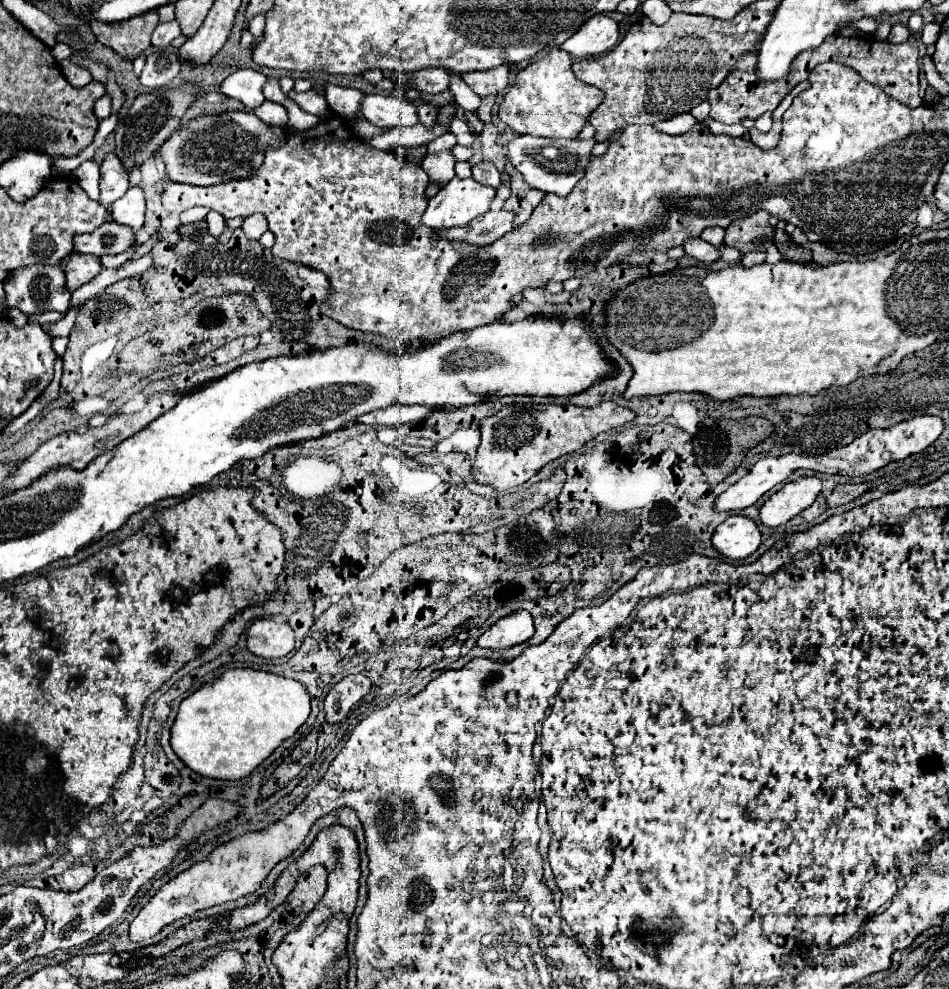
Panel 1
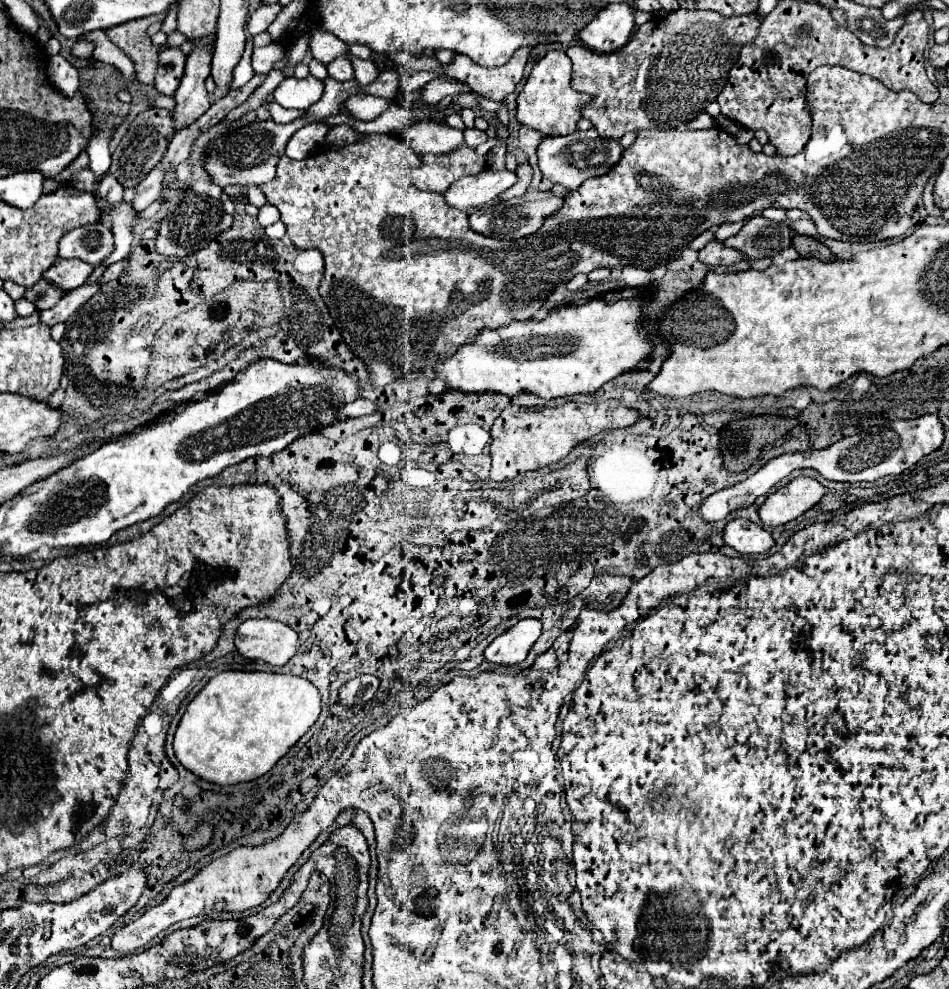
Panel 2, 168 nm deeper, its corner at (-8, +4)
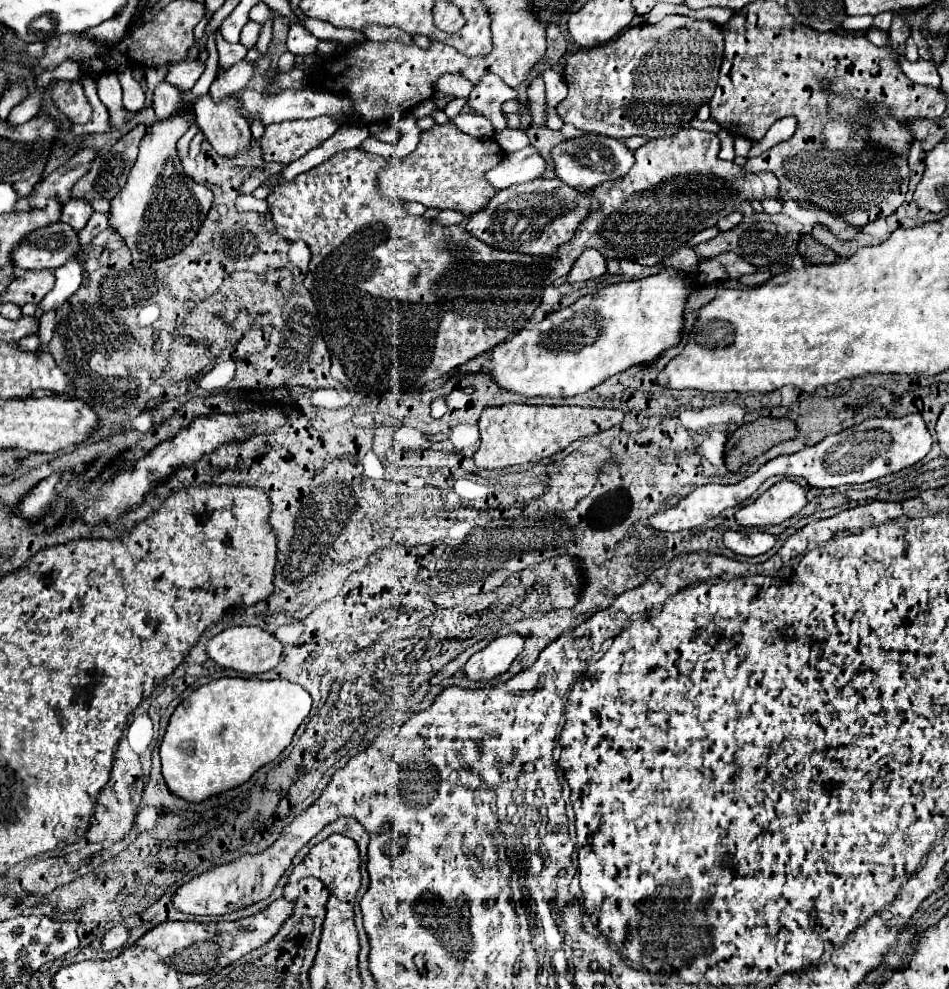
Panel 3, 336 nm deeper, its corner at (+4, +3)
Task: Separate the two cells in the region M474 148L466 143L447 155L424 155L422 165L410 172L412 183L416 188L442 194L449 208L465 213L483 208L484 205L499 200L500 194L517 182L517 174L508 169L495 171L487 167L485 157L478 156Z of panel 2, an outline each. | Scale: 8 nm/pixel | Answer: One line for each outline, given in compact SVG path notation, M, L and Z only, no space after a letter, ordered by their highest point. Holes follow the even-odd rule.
M466 143L447 155L424 155L422 165L410 172L416 188L444 194L453 182L464 176L482 172L487 167L485 157L478 156Z
M488 167L482 172L464 176L453 182L443 194L449 208L465 213L483 208L499 200L500 194L517 182L517 174L508 169L495 171Z

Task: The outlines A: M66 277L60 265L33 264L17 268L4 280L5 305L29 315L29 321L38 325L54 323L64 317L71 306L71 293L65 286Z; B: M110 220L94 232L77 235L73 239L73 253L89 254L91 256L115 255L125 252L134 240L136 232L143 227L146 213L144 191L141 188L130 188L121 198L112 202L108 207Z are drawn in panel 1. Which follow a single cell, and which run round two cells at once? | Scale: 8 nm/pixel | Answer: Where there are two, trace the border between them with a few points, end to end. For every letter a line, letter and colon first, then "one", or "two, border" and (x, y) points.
A: two, border (28, 314), (49, 310), (60, 311), (63, 314)
B: two, border (110, 220), (128, 226), (134, 235)

